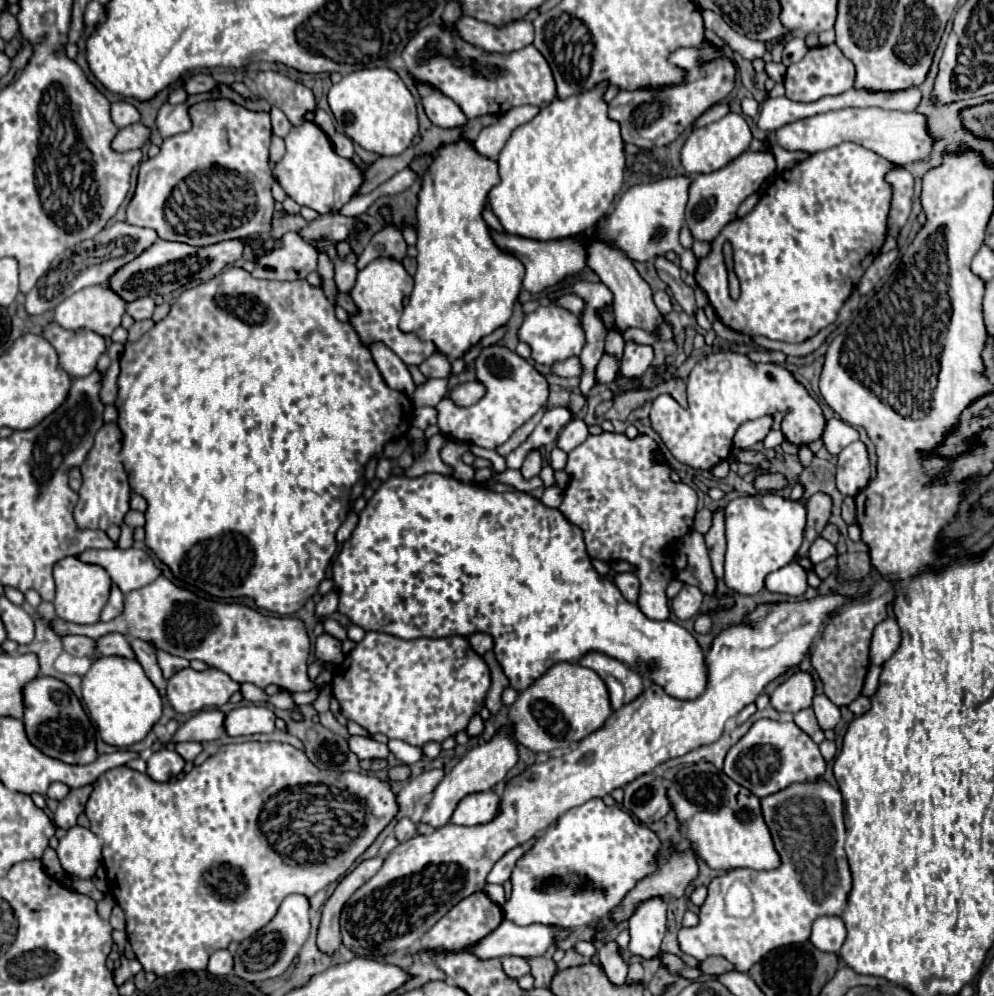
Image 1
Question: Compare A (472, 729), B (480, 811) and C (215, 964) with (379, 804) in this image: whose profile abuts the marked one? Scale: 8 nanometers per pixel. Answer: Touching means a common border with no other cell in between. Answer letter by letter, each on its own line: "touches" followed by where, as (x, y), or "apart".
A: apart
B: apart
C: touches (212, 954)

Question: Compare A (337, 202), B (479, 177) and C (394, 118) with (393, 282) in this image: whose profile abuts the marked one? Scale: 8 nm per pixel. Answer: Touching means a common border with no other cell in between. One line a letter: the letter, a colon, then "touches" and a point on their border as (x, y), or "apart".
A: apart
B: touches (413, 284)
C: apart

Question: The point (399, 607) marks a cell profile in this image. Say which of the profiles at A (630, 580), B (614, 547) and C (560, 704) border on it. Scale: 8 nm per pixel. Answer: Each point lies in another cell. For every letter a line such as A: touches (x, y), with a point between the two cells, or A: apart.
A: touches (621, 593)
B: touches (580, 529)
C: touches (546, 672)

